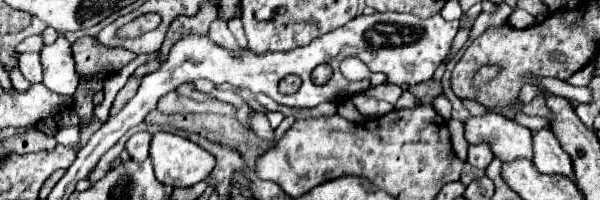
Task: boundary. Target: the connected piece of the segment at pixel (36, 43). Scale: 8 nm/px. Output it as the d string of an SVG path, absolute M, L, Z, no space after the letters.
M32 35L28 39L24 39L22 43L16 45L16 51L18 53L26 53L26 51L40 51L42 49L42 37L38 35Z

